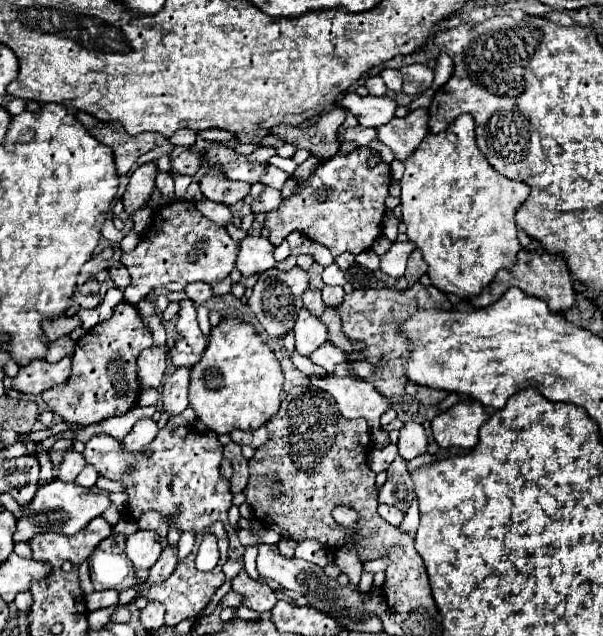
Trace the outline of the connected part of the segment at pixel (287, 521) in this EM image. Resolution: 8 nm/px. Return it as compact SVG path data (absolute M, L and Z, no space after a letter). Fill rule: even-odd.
M297 387L287 393L287 397L281 401L281 409L267 421L269 429L269 441L255 451L255 455L249 459L249 483L245 485L245 497L247 505L251 507L255 519L265 529L273 529L281 537L289 537L297 543L303 539L315 539L321 545L329 549L341 549L349 547L355 549L361 561L367 559L379 559L387 557L387 569L385 569L385 585L383 585L383 597L387 605L397 613L411 613L417 609L425 609L431 617L437 615L435 601L431 597L431 589L427 583L427 571L423 565L421 555L413 547L413 537L403 533L399 527L389 525L377 515L377 485L375 485L375 473L367 465L367 449L371 449L371 431L365 423L365 419L343 419L339 413L329 413L329 405L333 397L317 387ZM273 481L283 483L283 495L271 497L269 487ZM337 505L347 505L359 511L359 521L355 529L337 527L335 519L331 517L331 511Z

